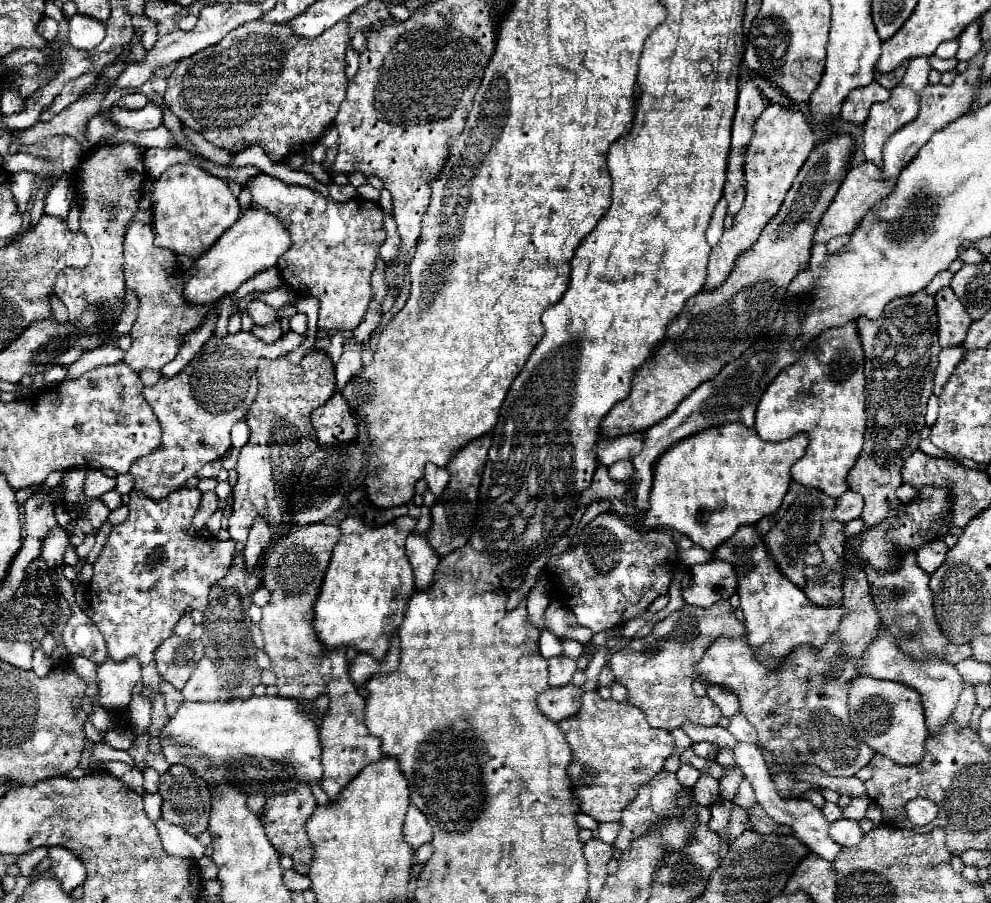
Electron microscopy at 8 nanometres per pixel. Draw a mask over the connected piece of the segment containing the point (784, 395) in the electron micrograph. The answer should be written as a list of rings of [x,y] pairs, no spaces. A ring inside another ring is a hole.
[[[854,321],[824,331],[816,339],[816,345],[820,349],[818,357],[814,351],[808,351],[768,385],[758,403],[754,427],[768,441],[782,441],[806,433],[810,443],[804,459],[792,467],[792,479],[804,487],[820,489],[830,497],[840,497],[848,489],[846,475],[854,467],[864,443],[864,355]]]

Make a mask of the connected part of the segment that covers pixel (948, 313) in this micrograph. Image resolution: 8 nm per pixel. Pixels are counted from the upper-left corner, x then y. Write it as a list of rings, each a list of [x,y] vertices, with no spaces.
[[[950,287],[936,293],[938,305],[938,339],[940,347],[958,347],[966,339],[966,331],[972,323],[970,315],[962,307],[960,299]]]

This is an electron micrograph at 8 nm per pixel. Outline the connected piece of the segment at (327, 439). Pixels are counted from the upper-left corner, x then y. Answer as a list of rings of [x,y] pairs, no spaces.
[[[334,393],[332,399],[312,411],[312,427],[322,447],[338,447],[342,443],[352,443],[358,433],[358,419],[352,415],[350,407],[344,403],[340,393]]]

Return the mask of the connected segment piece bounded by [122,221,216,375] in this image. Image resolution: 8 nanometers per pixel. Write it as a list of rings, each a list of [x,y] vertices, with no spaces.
[[[134,221],[130,223],[126,237],[124,237],[124,257],[126,257],[126,287],[134,291],[138,297],[138,317],[132,327],[132,345],[124,355],[124,363],[136,371],[138,375],[142,371],[160,371],[166,363],[170,363],[178,347],[184,343],[186,333],[200,327],[202,319],[210,311],[216,311],[216,303],[194,307],[192,303],[186,303],[184,299],[184,277],[182,269],[176,263],[176,255],[172,251],[166,251],[162,247],[154,245],[154,231],[152,225]]]

